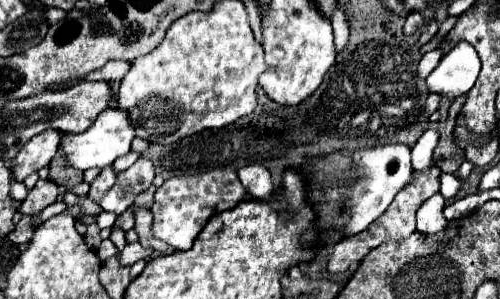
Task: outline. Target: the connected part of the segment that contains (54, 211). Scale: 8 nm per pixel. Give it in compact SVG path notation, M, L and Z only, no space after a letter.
M60 201L47 206L42 212L40 212L40 214L36 214L35 216L38 218L38 221L42 223L49 218L61 213L65 209L67 209L67 205L63 201Z

